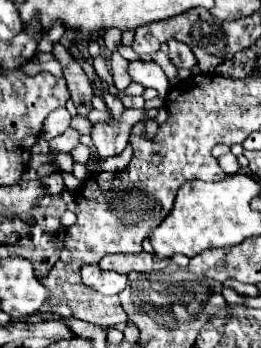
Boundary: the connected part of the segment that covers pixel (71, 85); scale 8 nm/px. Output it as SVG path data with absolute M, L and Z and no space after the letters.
M60 43L54 47L52 55L62 63L64 79L68 83L68 91L70 91L70 97L72 97L76 109L78 109L78 115L86 117L94 109L90 103L94 97L94 85L90 83L84 69L70 57L70 53Z

